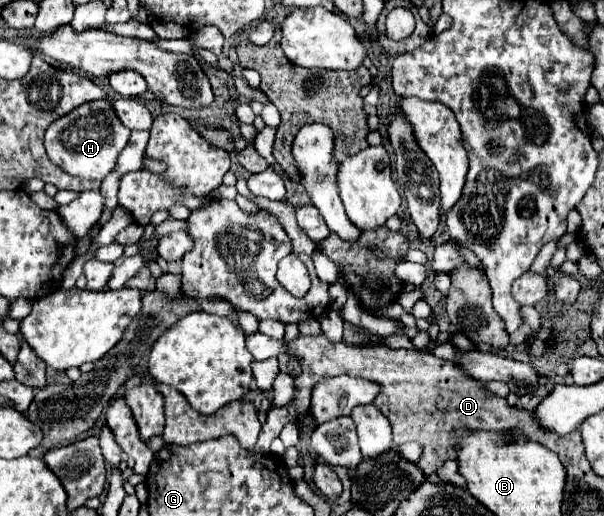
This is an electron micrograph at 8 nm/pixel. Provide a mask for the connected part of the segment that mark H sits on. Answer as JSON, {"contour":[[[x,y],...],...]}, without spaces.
{"contour":[[[93,101],[51,123],[45,133],[45,149],[49,159],[69,175],[103,179],[115,169],[117,155],[127,145],[129,133],[131,131],[119,121],[111,101]]]}

